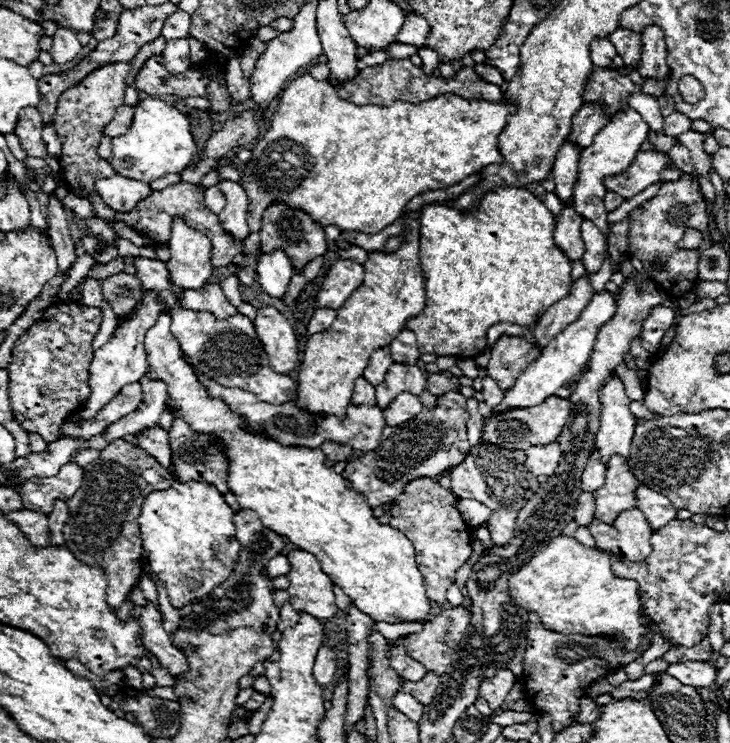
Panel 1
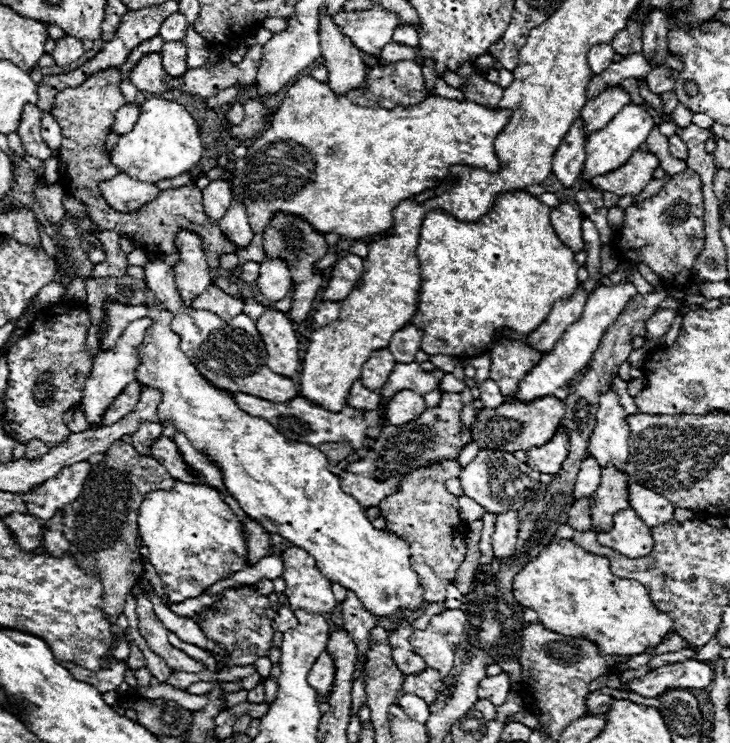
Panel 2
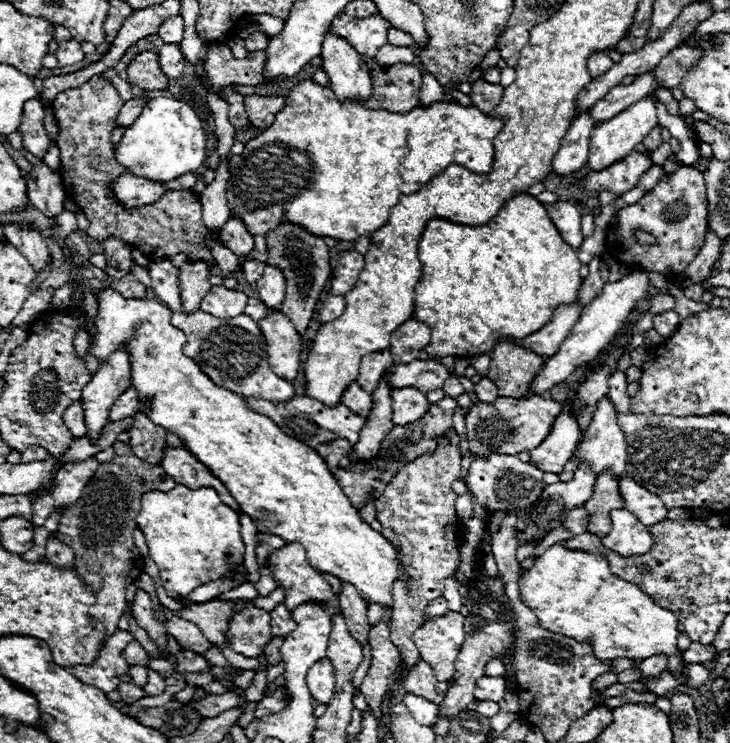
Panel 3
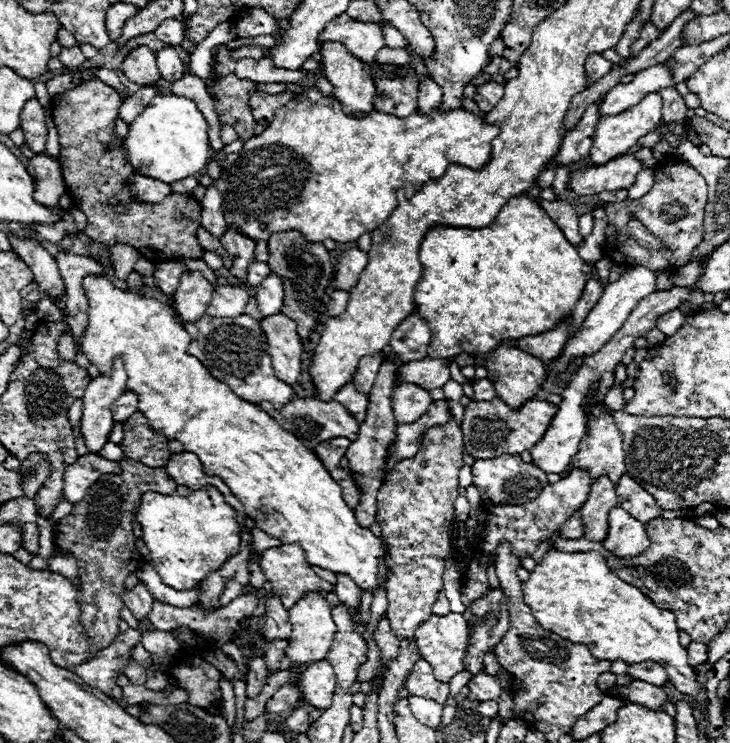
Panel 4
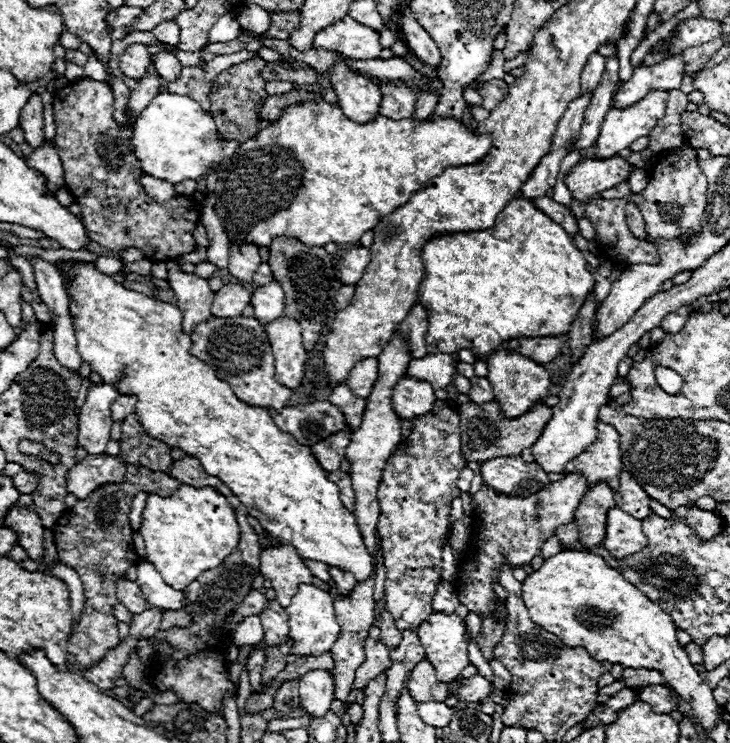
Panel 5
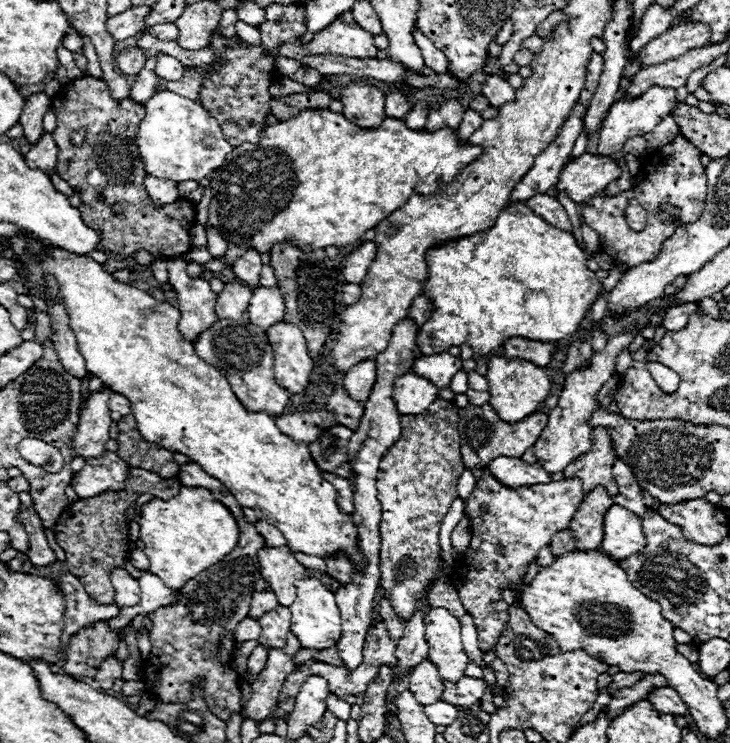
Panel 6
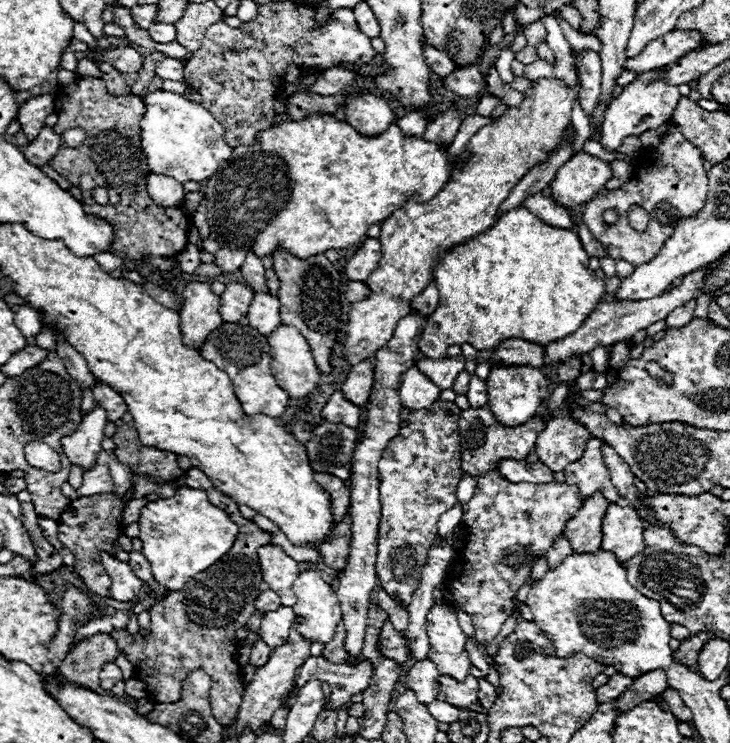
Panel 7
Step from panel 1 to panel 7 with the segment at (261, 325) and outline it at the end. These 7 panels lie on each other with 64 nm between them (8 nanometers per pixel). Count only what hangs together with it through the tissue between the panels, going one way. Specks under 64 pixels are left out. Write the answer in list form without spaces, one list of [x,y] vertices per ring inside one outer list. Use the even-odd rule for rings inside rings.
[[[278,326],[278,330],[268,336],[268,342],[272,348],[270,366],[274,378],[278,378],[278,386],[282,386],[286,394],[290,394],[290,398],[306,398],[320,382],[320,370],[314,364],[306,338],[294,326]]]

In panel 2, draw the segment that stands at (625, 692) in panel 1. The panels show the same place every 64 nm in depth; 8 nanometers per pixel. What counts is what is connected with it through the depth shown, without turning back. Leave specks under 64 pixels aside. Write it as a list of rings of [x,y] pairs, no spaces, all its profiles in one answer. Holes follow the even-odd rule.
[[[690,660],[690,662],[676,662],[670,666],[662,666],[646,676],[622,684],[622,690],[628,688],[634,694],[644,698],[658,698],[666,690],[676,688],[706,688],[712,682],[712,668],[706,662]]]

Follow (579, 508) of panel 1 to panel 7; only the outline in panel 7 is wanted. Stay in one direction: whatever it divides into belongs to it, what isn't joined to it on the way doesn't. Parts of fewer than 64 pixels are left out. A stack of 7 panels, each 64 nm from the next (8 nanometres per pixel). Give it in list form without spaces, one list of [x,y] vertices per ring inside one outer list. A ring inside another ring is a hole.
[[[560,536],[560,538],[554,542],[554,546],[550,548],[550,552],[546,552],[548,570],[554,570],[556,566],[560,566],[560,562],[562,562],[566,556],[570,556],[570,554],[574,554],[570,542],[566,542],[566,538]]]

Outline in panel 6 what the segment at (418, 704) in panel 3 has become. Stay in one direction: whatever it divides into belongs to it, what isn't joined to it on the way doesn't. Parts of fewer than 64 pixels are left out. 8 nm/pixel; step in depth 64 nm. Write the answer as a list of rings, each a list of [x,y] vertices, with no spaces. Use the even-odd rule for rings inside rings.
[[[448,702],[428,704],[428,706],[424,706],[424,712],[426,712],[426,716],[430,718],[430,722],[434,722],[434,724],[444,724],[444,726],[448,726],[450,722],[454,722],[454,720],[456,720],[456,714],[458,714],[456,706],[448,704]]]

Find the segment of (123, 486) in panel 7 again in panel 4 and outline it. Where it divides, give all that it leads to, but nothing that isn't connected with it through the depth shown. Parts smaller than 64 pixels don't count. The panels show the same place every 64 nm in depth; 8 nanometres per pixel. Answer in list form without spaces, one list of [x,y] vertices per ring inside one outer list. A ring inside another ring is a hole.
[[[100,454],[80,456],[70,468],[64,472],[64,498],[70,502],[78,502],[84,498],[86,490],[106,474],[120,474],[118,462],[106,460]]]

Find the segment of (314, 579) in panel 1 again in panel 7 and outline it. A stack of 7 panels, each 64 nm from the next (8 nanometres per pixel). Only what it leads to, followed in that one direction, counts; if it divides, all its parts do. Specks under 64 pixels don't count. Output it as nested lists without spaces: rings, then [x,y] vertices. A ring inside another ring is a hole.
[[[274,544],[262,546],[258,550],[258,558],[264,582],[270,586],[270,590],[274,590],[280,596],[284,606],[294,606],[296,596],[292,592],[292,582],[300,574],[298,564],[288,554],[284,554],[280,546]]]

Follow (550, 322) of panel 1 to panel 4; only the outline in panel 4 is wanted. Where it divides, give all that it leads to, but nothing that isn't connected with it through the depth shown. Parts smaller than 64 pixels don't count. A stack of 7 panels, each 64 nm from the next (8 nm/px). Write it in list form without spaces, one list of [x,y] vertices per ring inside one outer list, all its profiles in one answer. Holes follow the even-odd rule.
[[[566,318],[558,328],[550,330],[550,332],[544,332],[544,334],[538,334],[538,336],[520,338],[520,340],[516,340],[514,346],[518,350],[524,350],[526,354],[536,356],[542,362],[550,362],[550,360],[554,360],[562,352],[566,340],[570,338],[568,322],[570,322],[570,318]]]

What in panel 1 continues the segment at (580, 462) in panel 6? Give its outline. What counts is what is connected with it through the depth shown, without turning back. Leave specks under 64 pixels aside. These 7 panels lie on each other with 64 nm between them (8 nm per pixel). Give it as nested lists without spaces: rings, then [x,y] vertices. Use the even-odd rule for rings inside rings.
[[[616,374],[600,390],[600,402],[602,414],[600,428],[594,438],[594,450],[600,454],[602,462],[608,462],[614,454],[628,458],[636,418],[628,410],[630,400],[624,392],[622,380]]]

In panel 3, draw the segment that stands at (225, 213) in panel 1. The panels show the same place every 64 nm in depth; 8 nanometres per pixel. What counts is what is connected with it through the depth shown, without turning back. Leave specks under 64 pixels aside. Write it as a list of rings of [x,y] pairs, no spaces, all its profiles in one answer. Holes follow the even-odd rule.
[[[230,218],[222,226],[222,230],[218,234],[218,240],[226,248],[230,248],[238,256],[238,260],[248,256],[252,252],[252,248],[254,248],[254,236],[246,230],[246,226],[242,224],[240,218]]]

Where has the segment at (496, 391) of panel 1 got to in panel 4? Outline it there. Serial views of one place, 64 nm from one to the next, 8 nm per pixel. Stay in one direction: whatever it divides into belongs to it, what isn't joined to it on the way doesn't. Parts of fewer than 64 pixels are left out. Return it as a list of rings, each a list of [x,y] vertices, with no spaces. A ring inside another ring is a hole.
[[[480,378],[480,380],[472,380],[472,386],[474,386],[474,400],[478,402],[490,402],[496,398],[496,392],[494,392],[494,386],[488,378]]]

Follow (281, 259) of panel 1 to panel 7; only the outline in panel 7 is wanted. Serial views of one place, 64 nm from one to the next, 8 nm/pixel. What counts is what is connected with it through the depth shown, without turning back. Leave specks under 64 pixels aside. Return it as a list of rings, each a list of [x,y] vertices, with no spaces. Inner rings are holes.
[[[254,294],[248,308],[248,326],[258,330],[262,336],[270,336],[280,326],[280,302],[278,296]]]

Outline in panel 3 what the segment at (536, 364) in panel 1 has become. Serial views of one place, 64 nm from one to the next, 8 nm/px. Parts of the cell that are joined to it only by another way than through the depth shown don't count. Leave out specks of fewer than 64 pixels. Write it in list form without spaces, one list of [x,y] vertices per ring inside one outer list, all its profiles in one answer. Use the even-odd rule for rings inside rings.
[[[634,270],[630,274],[626,274],[624,278],[620,278],[618,282],[608,282],[602,288],[602,294],[598,294],[588,308],[582,310],[580,320],[574,324],[574,330],[570,332],[570,338],[566,338],[560,346],[560,350],[552,356],[546,358],[540,374],[536,376],[536,380],[530,384],[530,394],[538,394],[538,392],[546,392],[552,386],[560,384],[562,380],[566,380],[578,366],[594,360],[614,338],[614,334],[622,328],[622,324],[626,322],[630,310],[634,308],[634,304],[642,298],[648,296],[650,290],[650,280],[648,280],[648,272],[646,270]]]

